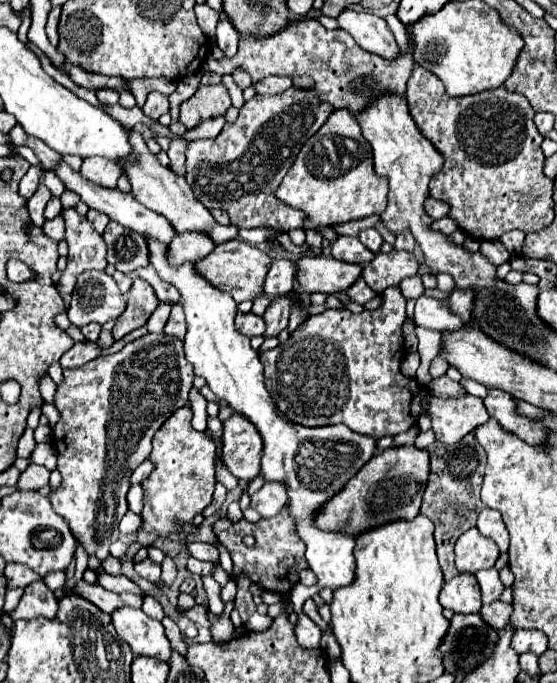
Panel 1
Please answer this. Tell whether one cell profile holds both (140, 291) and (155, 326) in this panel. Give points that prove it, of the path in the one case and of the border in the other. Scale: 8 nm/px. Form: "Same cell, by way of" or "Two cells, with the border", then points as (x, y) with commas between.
Two cells, with the border (145, 326), (147, 320), (149, 319), (149, 316), (151, 316), (151, 314), (154, 312), (154, 309), (157, 306), (159, 306), (160, 303)

